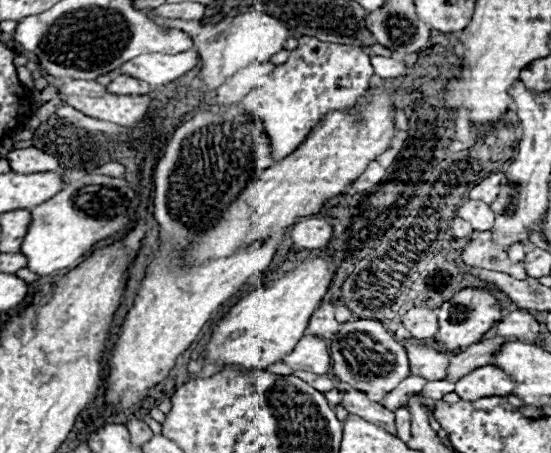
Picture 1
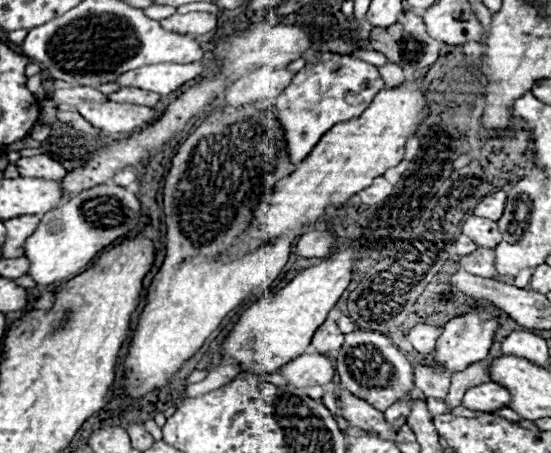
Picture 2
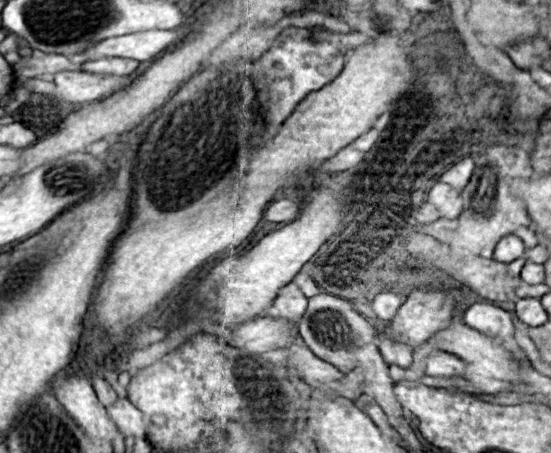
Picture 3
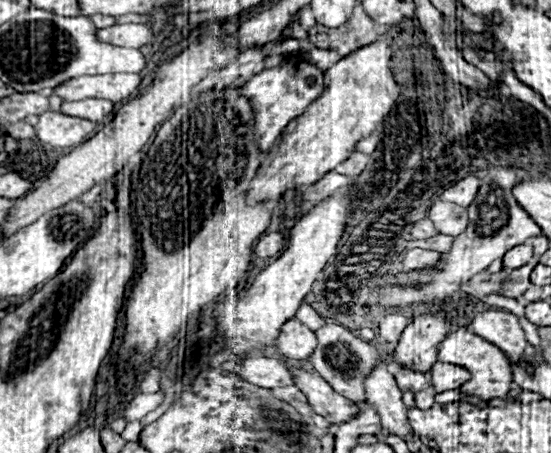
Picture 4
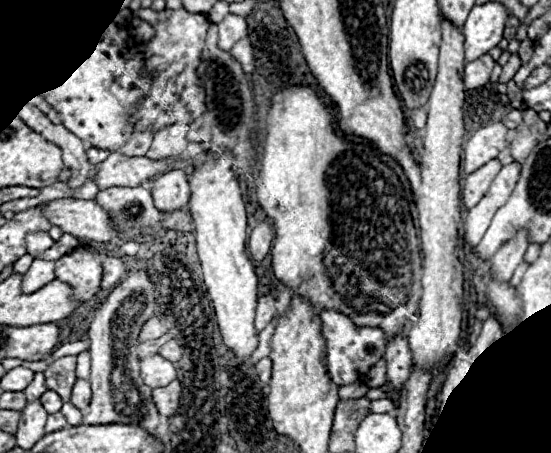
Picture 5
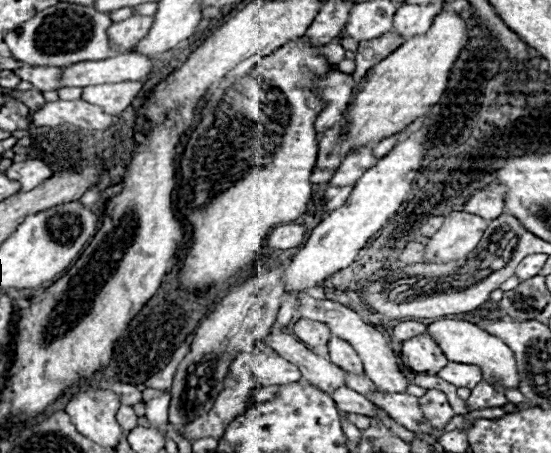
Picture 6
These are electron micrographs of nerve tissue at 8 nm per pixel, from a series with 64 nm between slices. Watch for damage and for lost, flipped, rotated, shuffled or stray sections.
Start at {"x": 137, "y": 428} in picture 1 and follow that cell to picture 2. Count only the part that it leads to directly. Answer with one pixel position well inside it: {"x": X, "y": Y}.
{"x": 141, "y": 439}

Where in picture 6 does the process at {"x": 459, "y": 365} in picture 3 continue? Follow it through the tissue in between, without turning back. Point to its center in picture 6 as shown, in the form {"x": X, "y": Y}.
{"x": 463, "y": 376}

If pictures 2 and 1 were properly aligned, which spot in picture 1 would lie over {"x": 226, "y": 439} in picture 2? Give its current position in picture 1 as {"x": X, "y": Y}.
{"x": 222, "y": 429}

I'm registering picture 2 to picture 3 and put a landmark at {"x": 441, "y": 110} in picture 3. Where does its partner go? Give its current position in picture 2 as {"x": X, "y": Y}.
{"x": 469, "y": 144}

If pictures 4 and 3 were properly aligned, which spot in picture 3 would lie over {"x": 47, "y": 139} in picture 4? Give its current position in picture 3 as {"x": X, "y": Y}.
{"x": 60, "y": 95}

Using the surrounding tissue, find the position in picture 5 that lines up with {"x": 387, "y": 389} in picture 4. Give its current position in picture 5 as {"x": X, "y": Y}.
{"x": 76, "y": 225}

